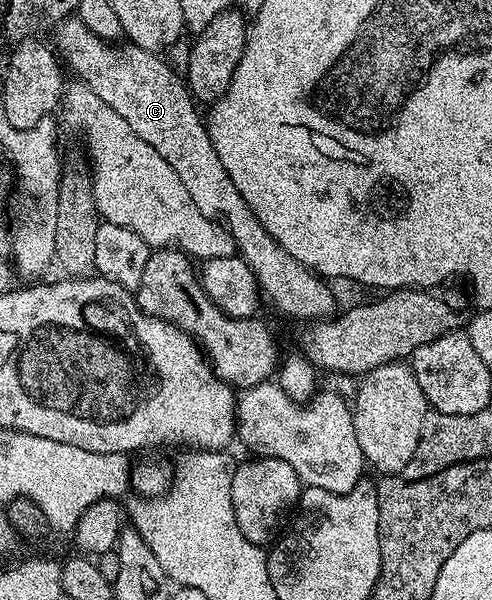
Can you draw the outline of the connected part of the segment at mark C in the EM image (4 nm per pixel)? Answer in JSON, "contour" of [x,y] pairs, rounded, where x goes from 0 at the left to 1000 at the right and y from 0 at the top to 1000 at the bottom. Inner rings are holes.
{"contour":[[[130,30],[118,35],[110,72],[130,105],[154,120],[159,132],[175,140],[213,177],[238,183],[254,203],[352,283],[360,283],[360,297],[376,303],[384,327],[400,337],[400,347],[419,360],[443,363],[461,378],[474,397],[484,425],[510,445],[524,463],[528,482],[577,520],[600,533],[640,537],[650,530],[673,530],[683,525],[681,493],[659,462],[622,447],[596,423],[587,423],[530,377],[522,357],[490,330],[482,310],[474,310],[474,297],[465,297],[465,283],[449,270],[441,250],[421,222],[415,195],[404,193],[398,168],[388,148],[380,145],[374,128],[354,120],[358,115],[329,92],[305,87],[276,73],[252,72],[252,80],[234,70],[220,70],[189,57],[173,37],[157,30]]]}

